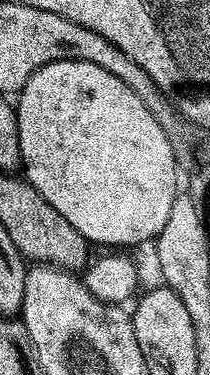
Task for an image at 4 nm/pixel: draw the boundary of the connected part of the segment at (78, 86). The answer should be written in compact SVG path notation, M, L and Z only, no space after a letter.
M73 58L47 63L34 71L23 90L17 94L19 139L23 157L22 173L25 175L26 181L30 182L33 188L37 188L37 192L41 192L41 196L45 196L45 200L49 200L49 204L53 204L53 208L57 208L57 212L61 212L61 216L65 216L65 220L69 220L69 224L73 224L73 228L77 228L77 232L81 232L81 236L87 238L88 243L100 242L103 246L109 246L105 248L135 246L138 242L149 241L148 243L150 243L152 240L158 239L159 233L169 220L169 212L177 197L175 185L179 182L178 176L175 175L175 170L177 171L175 148L167 131L163 128L162 121L157 117L156 111L154 109L151 111L146 104L148 103L143 96L135 92L133 88L129 88L129 85L123 83L117 76L107 72L105 68Z

